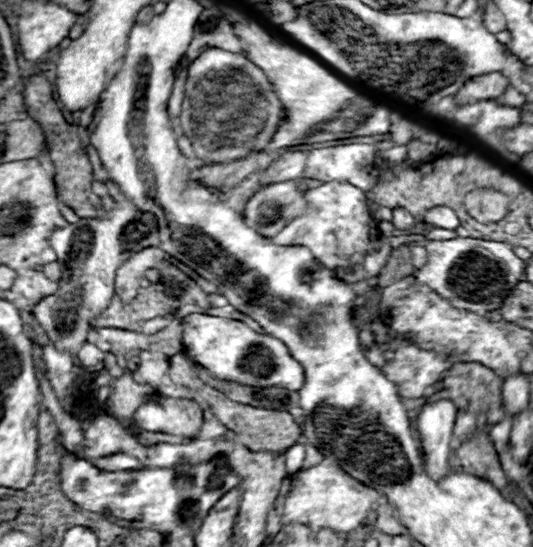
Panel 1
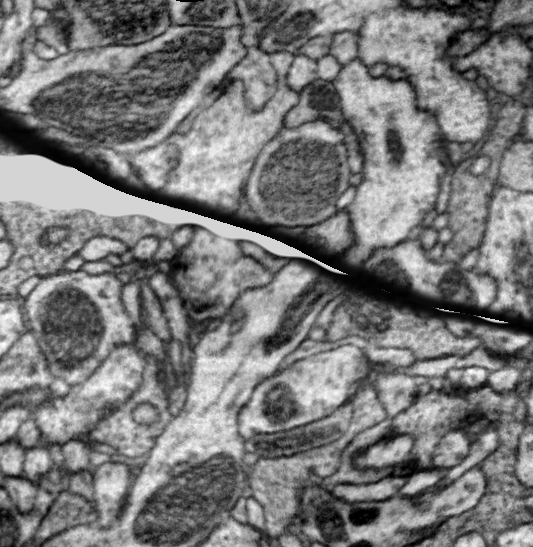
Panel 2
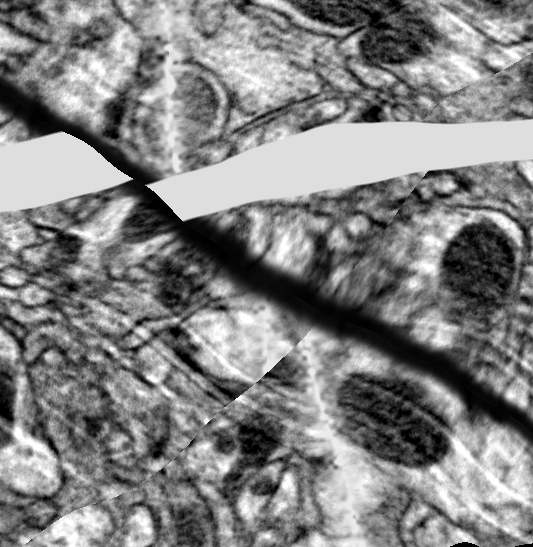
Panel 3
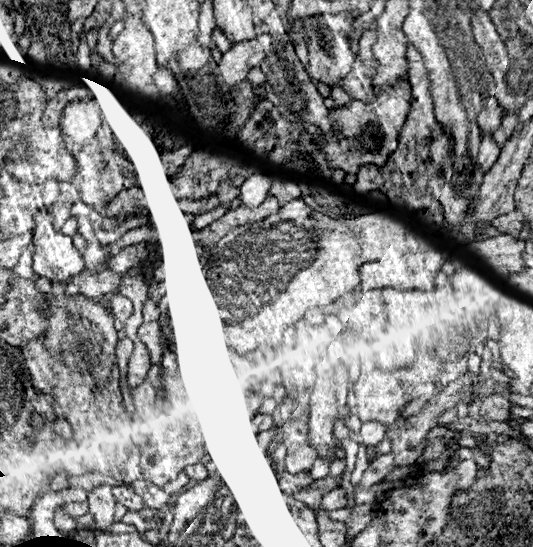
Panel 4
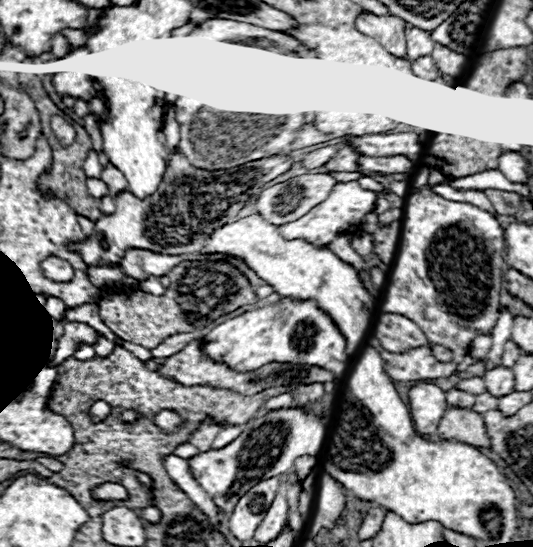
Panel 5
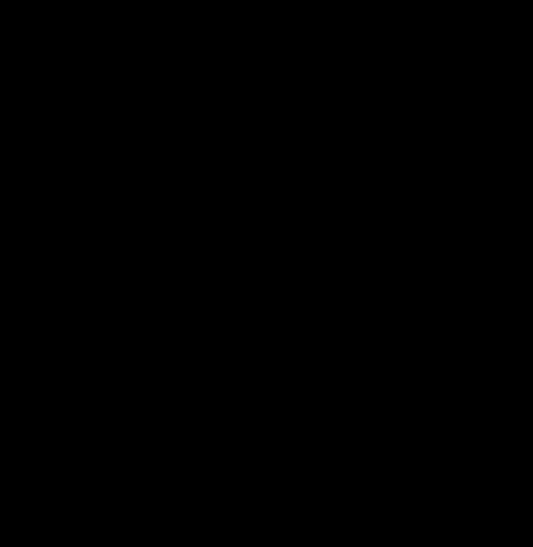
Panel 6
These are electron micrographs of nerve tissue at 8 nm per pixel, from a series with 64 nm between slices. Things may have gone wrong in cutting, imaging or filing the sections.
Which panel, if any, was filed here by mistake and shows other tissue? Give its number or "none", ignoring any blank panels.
4

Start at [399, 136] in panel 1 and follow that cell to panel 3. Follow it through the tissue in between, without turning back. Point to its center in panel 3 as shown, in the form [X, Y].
[331, 59]

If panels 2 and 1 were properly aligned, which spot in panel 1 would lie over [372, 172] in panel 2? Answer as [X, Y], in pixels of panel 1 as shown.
[159, 117]

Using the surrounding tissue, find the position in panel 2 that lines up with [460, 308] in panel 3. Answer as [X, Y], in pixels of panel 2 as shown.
[92, 368]

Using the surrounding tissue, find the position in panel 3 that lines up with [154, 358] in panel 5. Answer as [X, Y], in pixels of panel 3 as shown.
[120, 350]

